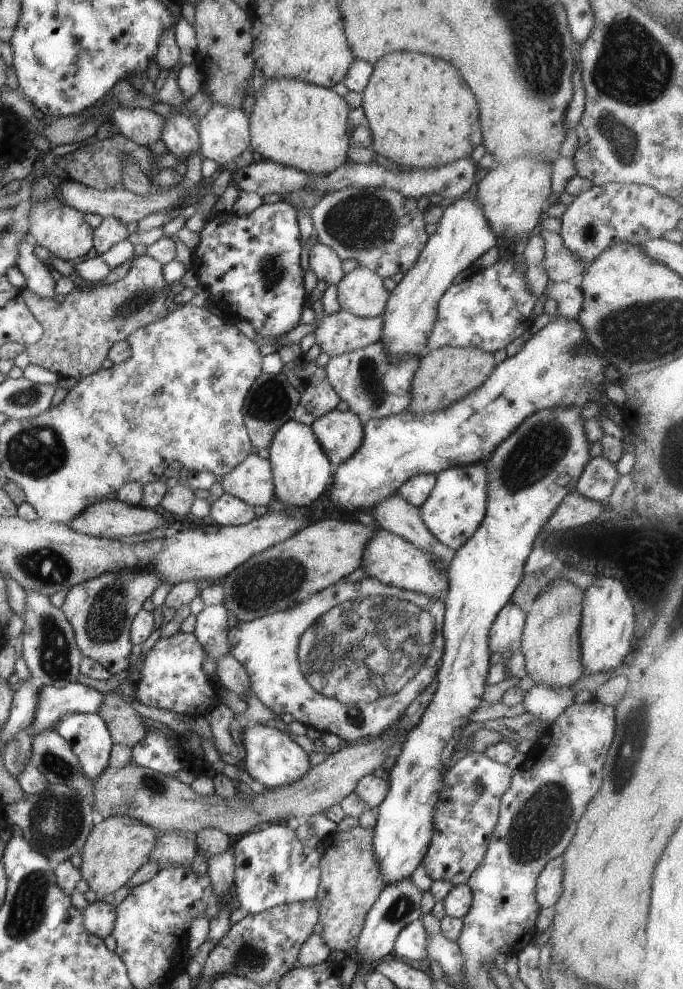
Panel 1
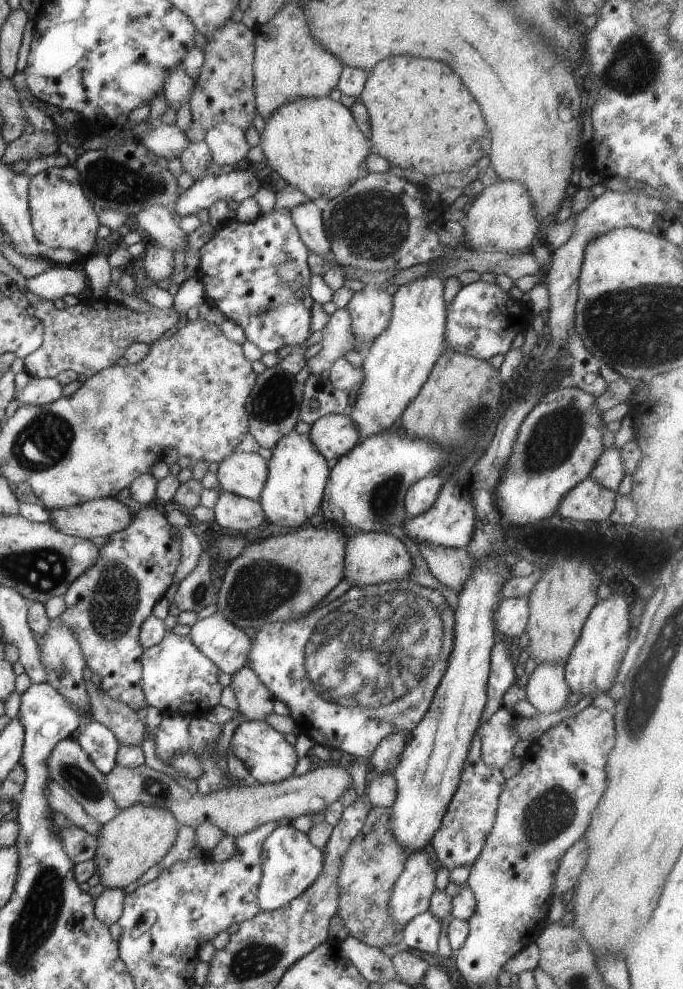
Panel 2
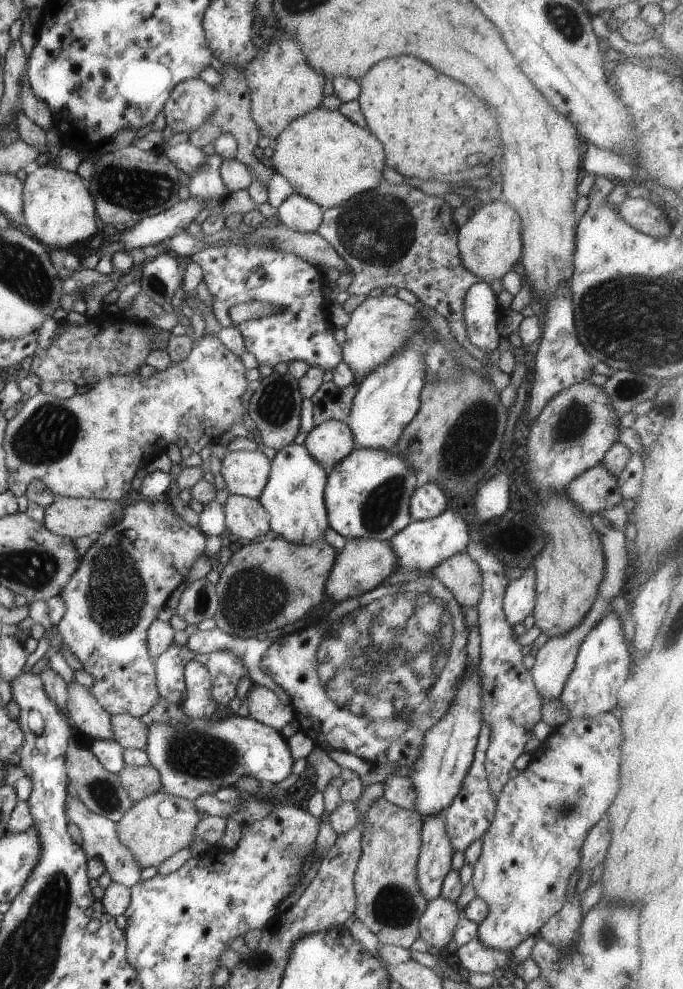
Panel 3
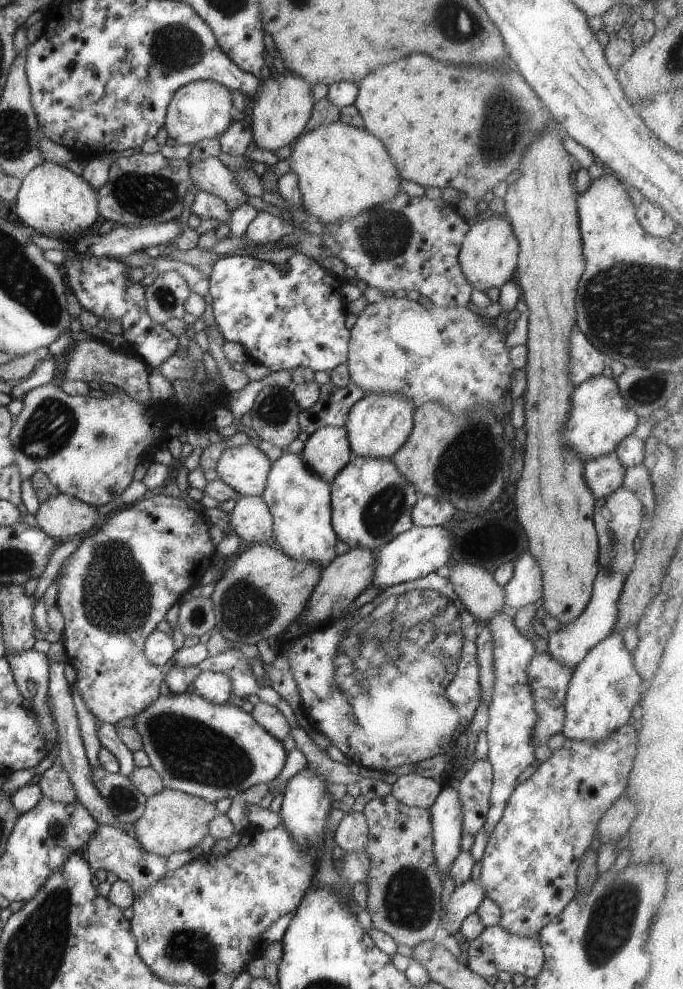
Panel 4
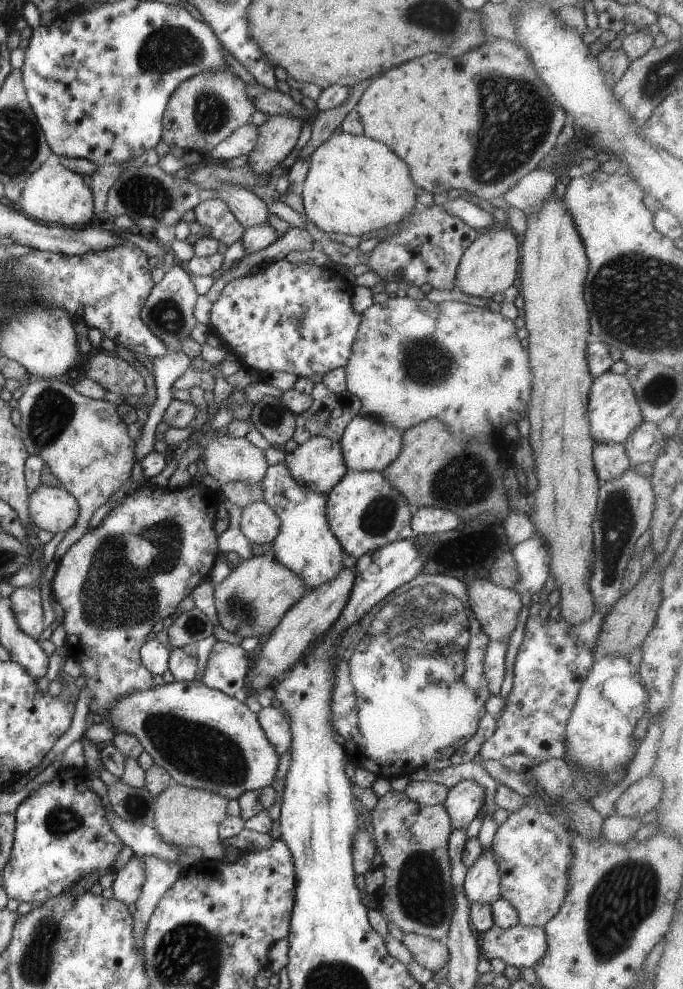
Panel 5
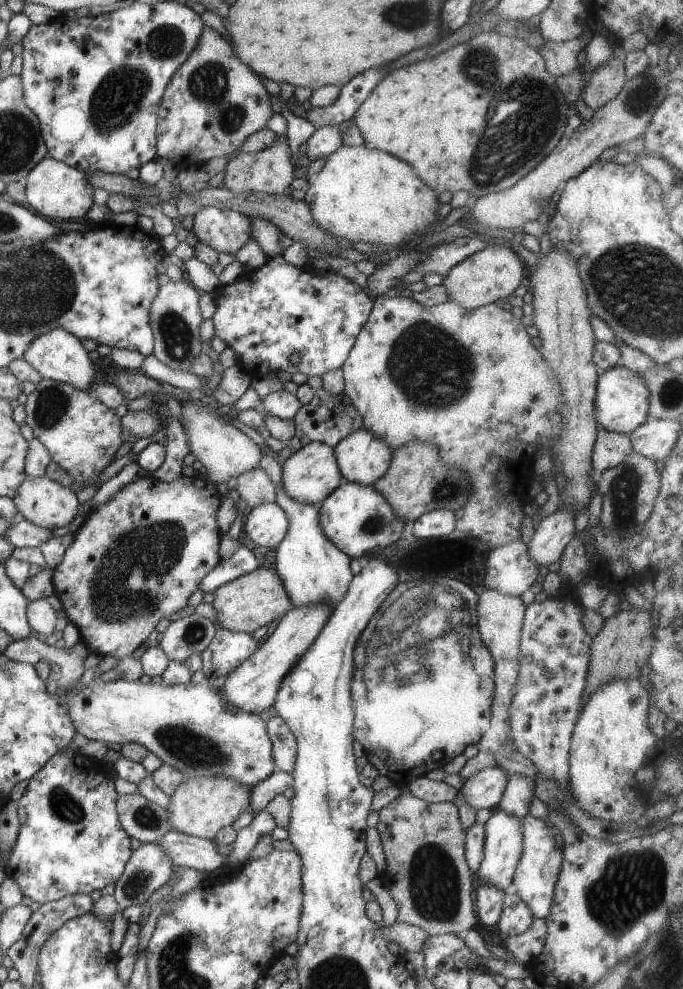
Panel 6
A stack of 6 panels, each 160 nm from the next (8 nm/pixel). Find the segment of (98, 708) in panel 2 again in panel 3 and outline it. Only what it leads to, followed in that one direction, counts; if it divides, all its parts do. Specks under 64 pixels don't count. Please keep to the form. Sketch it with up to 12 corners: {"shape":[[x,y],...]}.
{"shape":[[125,713],[110,715],[112,740],[145,750],[148,726]]}

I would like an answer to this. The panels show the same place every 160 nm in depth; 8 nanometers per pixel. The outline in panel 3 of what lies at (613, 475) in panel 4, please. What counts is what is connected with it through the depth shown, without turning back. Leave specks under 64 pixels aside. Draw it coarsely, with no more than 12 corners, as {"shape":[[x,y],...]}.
{"shape":[[600,460],[564,490],[591,516],[621,502],[616,479]]}

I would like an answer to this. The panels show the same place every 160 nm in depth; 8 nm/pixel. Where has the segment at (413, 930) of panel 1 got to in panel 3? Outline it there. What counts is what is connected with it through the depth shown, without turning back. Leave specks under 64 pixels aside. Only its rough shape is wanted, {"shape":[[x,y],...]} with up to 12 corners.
{"shape":[[437,895],[418,918],[431,951],[451,946],[461,918],[455,901]]}

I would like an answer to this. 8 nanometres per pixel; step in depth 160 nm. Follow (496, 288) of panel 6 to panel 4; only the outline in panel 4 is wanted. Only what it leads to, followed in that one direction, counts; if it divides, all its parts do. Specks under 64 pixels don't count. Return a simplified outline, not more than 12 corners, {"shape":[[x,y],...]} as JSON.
{"shape":[[505,216],[470,223],[458,261],[485,292],[513,278],[517,240]]}

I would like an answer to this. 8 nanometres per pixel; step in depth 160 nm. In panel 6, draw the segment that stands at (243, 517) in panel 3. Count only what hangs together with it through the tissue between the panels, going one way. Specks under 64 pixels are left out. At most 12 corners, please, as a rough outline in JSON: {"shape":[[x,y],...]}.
{"shape":[[275,502],[247,509],[245,536],[275,549],[288,527]]}

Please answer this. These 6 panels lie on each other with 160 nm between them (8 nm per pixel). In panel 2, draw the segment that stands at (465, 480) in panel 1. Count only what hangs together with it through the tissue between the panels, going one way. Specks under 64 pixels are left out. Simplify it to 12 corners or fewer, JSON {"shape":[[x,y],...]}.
{"shape":[[447,480],[401,529],[413,542],[465,549],[474,508]]}

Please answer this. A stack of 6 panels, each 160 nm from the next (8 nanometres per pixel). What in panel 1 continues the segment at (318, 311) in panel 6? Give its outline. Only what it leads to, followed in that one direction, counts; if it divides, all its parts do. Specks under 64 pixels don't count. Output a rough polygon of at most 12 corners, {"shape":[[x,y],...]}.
{"shape":[[297,211],[215,213],[192,269],[265,338],[306,308]]}

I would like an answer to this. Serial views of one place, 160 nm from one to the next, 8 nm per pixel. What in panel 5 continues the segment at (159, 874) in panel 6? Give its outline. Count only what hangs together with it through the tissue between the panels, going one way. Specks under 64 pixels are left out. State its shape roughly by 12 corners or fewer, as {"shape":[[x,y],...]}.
{"shape":[[131,857],[115,872],[112,898],[123,904],[140,895],[145,869]]}

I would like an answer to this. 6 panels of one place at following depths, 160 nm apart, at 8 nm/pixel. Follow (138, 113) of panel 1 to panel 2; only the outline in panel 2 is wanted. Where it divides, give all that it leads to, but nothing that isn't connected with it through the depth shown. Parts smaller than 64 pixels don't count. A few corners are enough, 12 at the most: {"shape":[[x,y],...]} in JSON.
{"shape":[[158,121],[139,139],[155,156],[175,158],[188,143],[175,125]]}

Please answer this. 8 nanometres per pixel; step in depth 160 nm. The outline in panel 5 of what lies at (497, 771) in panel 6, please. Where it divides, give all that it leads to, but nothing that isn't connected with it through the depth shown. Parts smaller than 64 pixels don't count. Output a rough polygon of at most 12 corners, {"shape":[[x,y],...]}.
{"shape":[[473,780],[450,788],[441,805],[452,830],[479,816],[483,788]]}

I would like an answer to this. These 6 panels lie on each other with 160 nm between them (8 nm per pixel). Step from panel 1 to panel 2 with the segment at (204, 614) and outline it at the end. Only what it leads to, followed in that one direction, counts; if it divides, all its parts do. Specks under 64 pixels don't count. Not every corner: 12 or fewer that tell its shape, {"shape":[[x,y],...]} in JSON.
{"shape":[[219,611],[188,637],[220,672],[245,666],[252,645]]}

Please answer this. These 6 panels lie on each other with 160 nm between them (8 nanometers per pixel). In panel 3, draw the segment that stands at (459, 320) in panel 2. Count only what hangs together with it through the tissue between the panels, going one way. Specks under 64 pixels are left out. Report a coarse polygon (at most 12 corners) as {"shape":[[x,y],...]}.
{"shape":[[486,282],[465,293],[471,351],[485,357],[499,344],[503,310]]}

